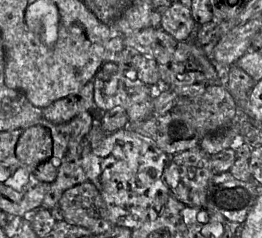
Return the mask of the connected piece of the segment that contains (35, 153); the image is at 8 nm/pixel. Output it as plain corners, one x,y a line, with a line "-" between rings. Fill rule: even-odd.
35,125
26,129
16,145
17,158
30,170
36,170
52,156
52,137
47,129

